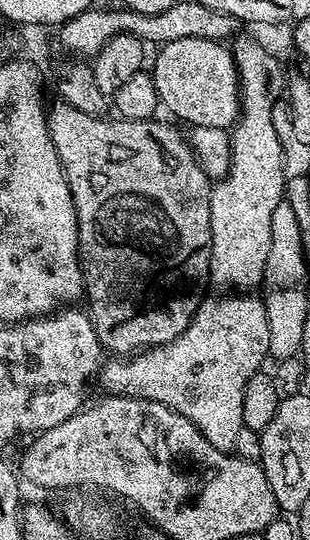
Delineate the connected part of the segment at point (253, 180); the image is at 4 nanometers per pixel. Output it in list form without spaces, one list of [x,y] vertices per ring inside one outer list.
[[[238,38],[237,44],[232,44],[233,63],[237,67],[237,77],[241,80],[241,114],[231,128],[231,165],[225,179],[218,179],[212,184],[209,196],[211,197],[211,245],[209,246],[209,282],[207,294],[202,298],[197,307],[195,317],[187,325],[187,329],[175,341],[164,343],[162,347],[150,347],[146,350],[136,352],[128,357],[113,357],[102,366],[99,372],[99,383],[106,387],[105,391],[110,395],[136,395],[139,399],[166,403],[177,415],[187,417],[211,441],[211,445],[220,451],[232,452],[237,446],[237,438],[243,427],[243,389],[247,389],[247,381],[255,377],[261,370],[261,362],[269,355],[269,322],[265,312],[265,301],[263,298],[263,284],[265,282],[265,269],[269,266],[269,254],[271,253],[271,217],[273,210],[284,200],[285,197],[285,174],[283,173],[283,145],[279,141],[279,133],[275,133],[273,116],[275,108],[273,102],[284,92],[287,82],[286,72],[281,72],[281,63],[261,43],[253,39]]]

